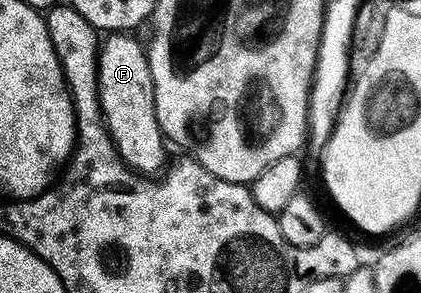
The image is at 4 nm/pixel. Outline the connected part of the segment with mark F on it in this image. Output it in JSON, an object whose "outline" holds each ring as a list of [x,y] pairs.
{"outline":[[[109,33],[104,36],[97,56],[97,99],[101,103],[105,128],[109,130],[121,160],[134,171],[153,177],[166,166],[167,143],[155,113],[149,57],[143,43],[133,37],[129,33]]]}

